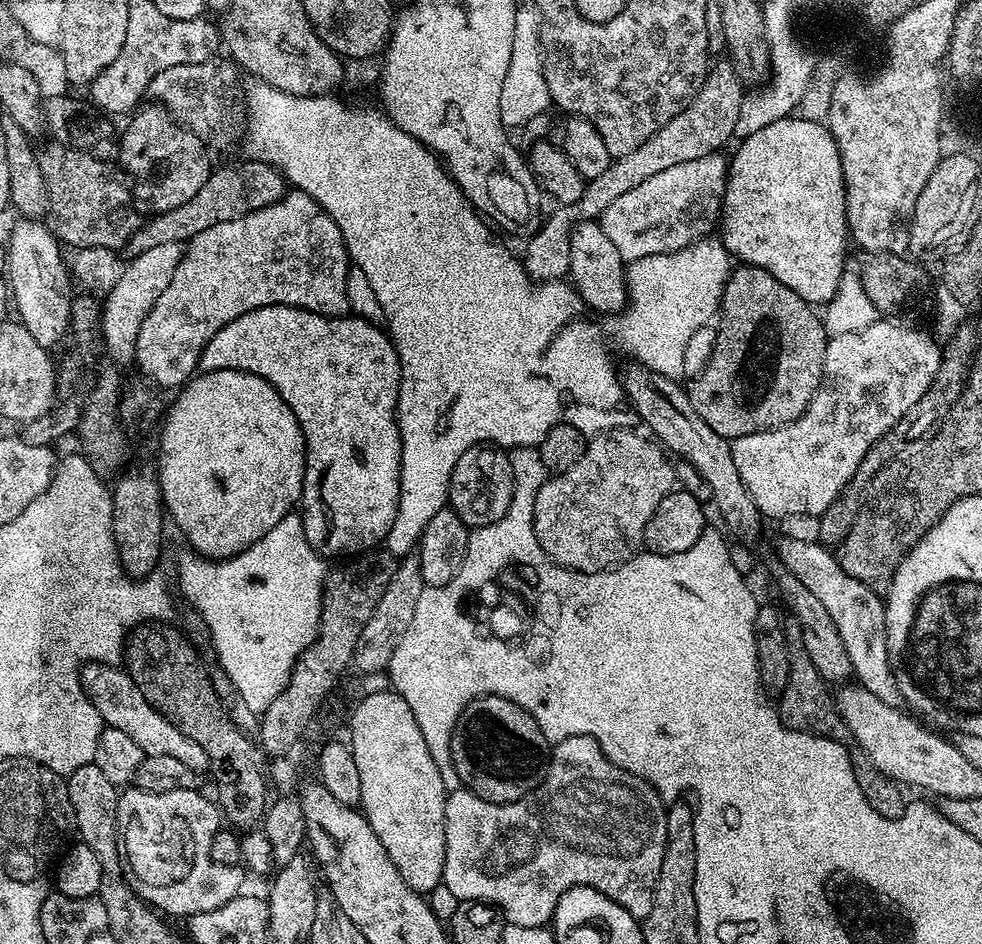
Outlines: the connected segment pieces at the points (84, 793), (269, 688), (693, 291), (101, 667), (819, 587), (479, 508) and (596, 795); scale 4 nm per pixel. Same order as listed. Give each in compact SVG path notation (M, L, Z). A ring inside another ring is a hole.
M94 762L71 772L66 778L66 783L68 785L68 801L72 807L74 828L77 833L80 831L79 843L85 844L91 850L94 850L101 862L101 870L104 874L119 873L122 865L120 862L120 835L116 829L117 785L112 784L110 778L106 778L106 774L102 774L102 770L98 770L98 766Z
M289 514L286 518L282 518L282 522L278 522L278 526L274 526L274 530L270 530L261 540L251 544L246 550L228 560L209 560L191 550L184 550L184 553L176 560L176 572L180 575L180 592L196 607L197 614L204 619L204 624L208 627L208 636L212 639L212 648L216 651L217 658L220 659L219 671L228 675L230 682L236 687L237 694L242 698L242 702L246 702L246 706L250 706L250 710L254 710L258 714L263 714L270 704L278 698L280 692L288 684L296 660L316 639L316 631L320 629L320 603L324 597L323 582L326 567L324 568L323 563L325 564L325 561L320 553L316 552L306 542L303 519L296 514Z
M705 238L696 240L690 246L686 246L682 250L674 250L670 254L650 254L650 258L638 258L631 261L627 265L627 291L628 300L627 307L615 317L616 320L612 324L612 336L616 339L616 344L628 356L633 356L631 359L637 364L642 364L646 368L652 368L658 374L663 376L671 376L680 378L684 372L684 359L688 356L688 347L692 344L692 339L703 330L708 324L708 319L715 317L720 310L720 299L724 296L724 287L728 281L728 277L734 267L733 261L728 255L728 251L724 248L723 239L720 238Z
M89 662L81 667L78 675L89 702L98 710L107 727L123 730L133 742L138 742L140 749L149 756L170 754L170 758L178 758L181 762L186 762L190 770L201 774L209 771L206 750L198 746L194 738L186 738L182 730L175 728L161 712L150 706L142 690L138 690L138 686L129 678L123 667Z
M784 540L783 544L780 544L780 551L783 552L784 559L788 561L793 572L796 572L808 588L820 597L820 601L827 604L826 611L830 614L830 618L834 618L834 626L838 626L838 635L842 638L842 646L850 658L852 676L860 679L857 680L859 687L870 690L870 694L874 694L874 698L882 698L882 702L886 702L886 706L900 708L902 701L898 682L894 678L894 670L890 666L890 654L886 650L886 614L881 593L879 596L876 593L879 591L873 585L858 582L856 578L850 578L850 574L846 574L846 570L836 568L836 564L833 564L832 560L820 551L820 548L815 548L814 543L796 543L795 540Z
M478 444L466 450L454 466L448 483L448 504L464 519L469 529L493 524L506 514L514 494L514 470L508 452L499 446Z
M571 736L558 742L551 749L548 772L544 775L544 781L525 794L522 799L515 800L513 804L486 802L481 796L477 796L475 792L463 786L448 792L446 814L444 815L446 858L444 859L443 887L445 889L448 887L449 894L456 896L457 901L483 900L486 904L492 904L503 912L507 923L542 928L551 921L552 915L556 913L558 898L562 898L562 894L566 890L570 890L574 886L586 886L606 894L606 898L618 902L618 906L622 906L629 914L642 922L652 909L652 891L656 888L658 870L662 870L662 858L666 854L669 809L664 808L664 804L666 804L665 797L661 796L652 785L647 784L640 776L635 776L632 772L614 766L614 762L610 762L610 758L606 758L606 754L600 749L599 742L594 738Z

